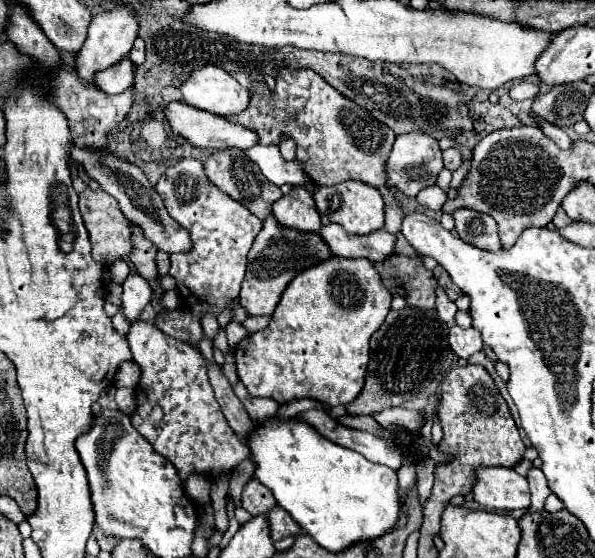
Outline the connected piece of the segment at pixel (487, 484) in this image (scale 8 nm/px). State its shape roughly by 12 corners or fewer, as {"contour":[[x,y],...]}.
{"contour":[[477,467],[471,493],[487,509],[529,507],[527,479]]}

